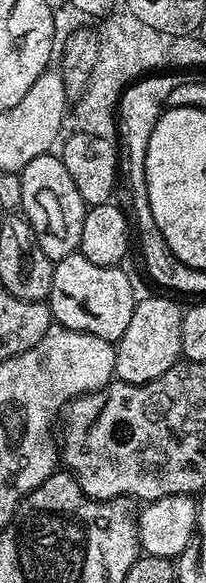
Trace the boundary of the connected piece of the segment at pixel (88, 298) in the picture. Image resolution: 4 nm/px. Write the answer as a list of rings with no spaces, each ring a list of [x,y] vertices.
[[[80,253],[56,260],[51,277],[51,293],[48,297],[49,314],[60,326],[75,329],[79,333],[91,333],[116,341],[123,337],[123,329],[131,322],[135,302],[133,283],[120,266],[104,267],[87,261]]]

